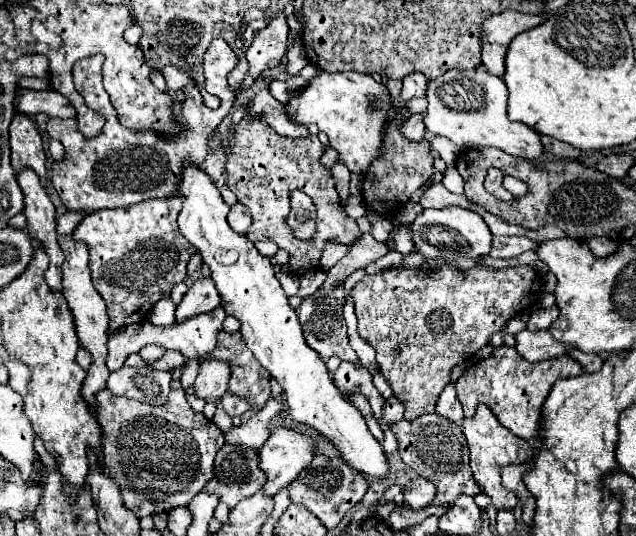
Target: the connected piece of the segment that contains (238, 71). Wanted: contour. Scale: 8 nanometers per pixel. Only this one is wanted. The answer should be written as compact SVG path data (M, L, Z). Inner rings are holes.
M235 49L235 53L239 55L239 65L230 73L230 89L233 93L239 91L245 75L247 75L247 59L245 59L245 53L241 49Z

